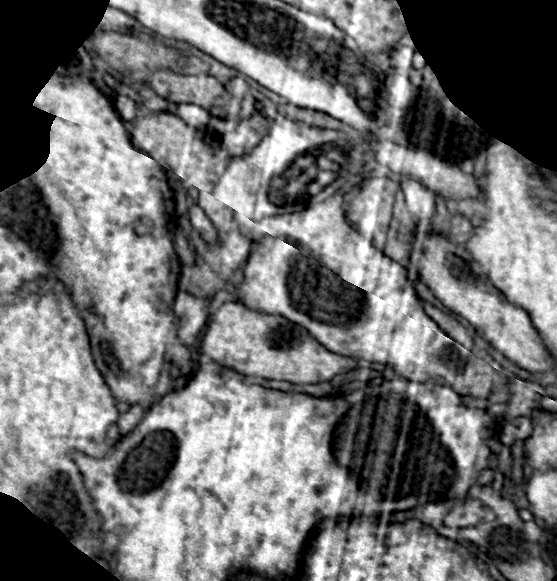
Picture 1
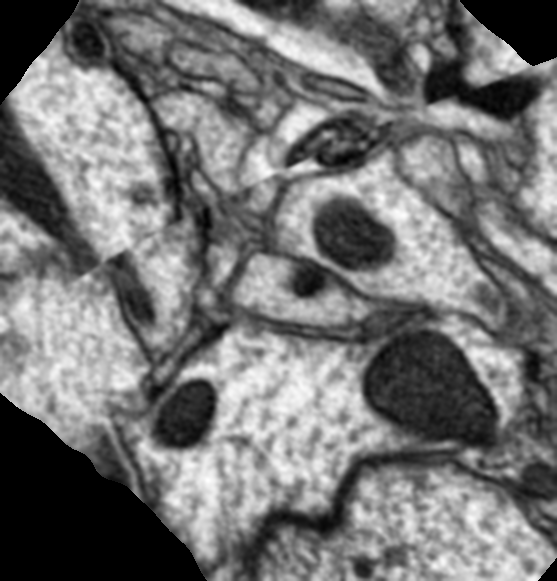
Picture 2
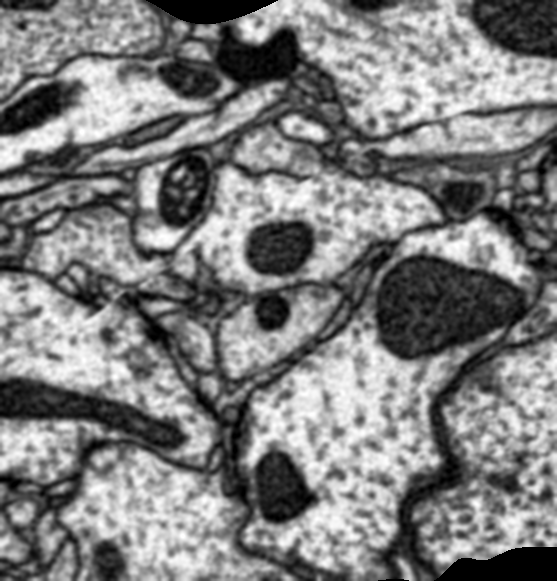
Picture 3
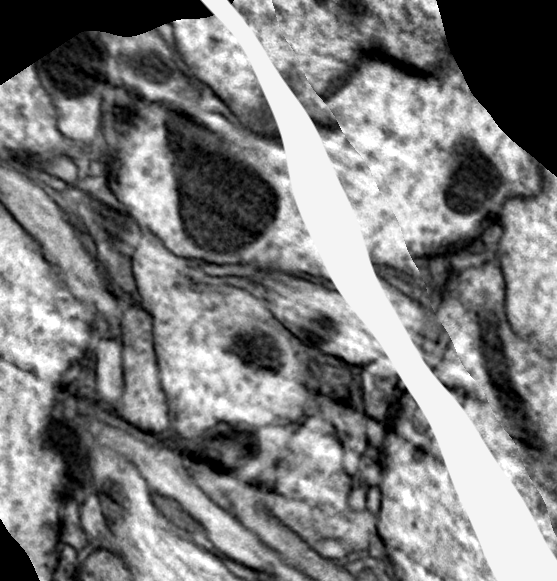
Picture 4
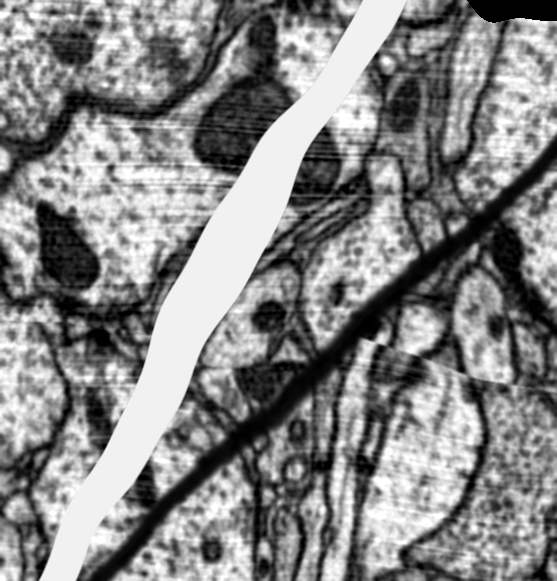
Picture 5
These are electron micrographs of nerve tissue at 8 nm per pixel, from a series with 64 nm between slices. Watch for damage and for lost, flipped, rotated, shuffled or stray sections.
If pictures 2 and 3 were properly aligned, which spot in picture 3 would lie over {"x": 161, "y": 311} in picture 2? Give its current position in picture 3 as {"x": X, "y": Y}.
{"x": 189, "y": 429}

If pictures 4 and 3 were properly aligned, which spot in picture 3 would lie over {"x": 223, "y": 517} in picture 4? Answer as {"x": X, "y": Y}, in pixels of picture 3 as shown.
{"x": 127, "y": 166}

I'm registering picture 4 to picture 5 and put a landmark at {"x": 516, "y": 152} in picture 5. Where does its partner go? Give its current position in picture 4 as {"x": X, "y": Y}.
{"x": 27, "y": 307}

